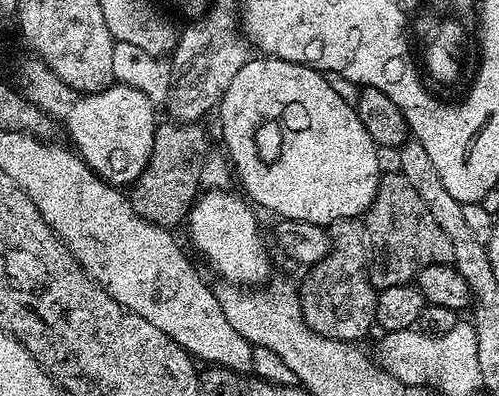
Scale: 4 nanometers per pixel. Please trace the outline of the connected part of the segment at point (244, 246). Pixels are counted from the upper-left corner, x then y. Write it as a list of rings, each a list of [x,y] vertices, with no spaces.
[[[209,188],[194,201],[187,215],[189,238],[221,280],[242,288],[260,287],[270,274],[269,250],[257,223],[258,211],[240,193],[225,193],[229,192]]]

